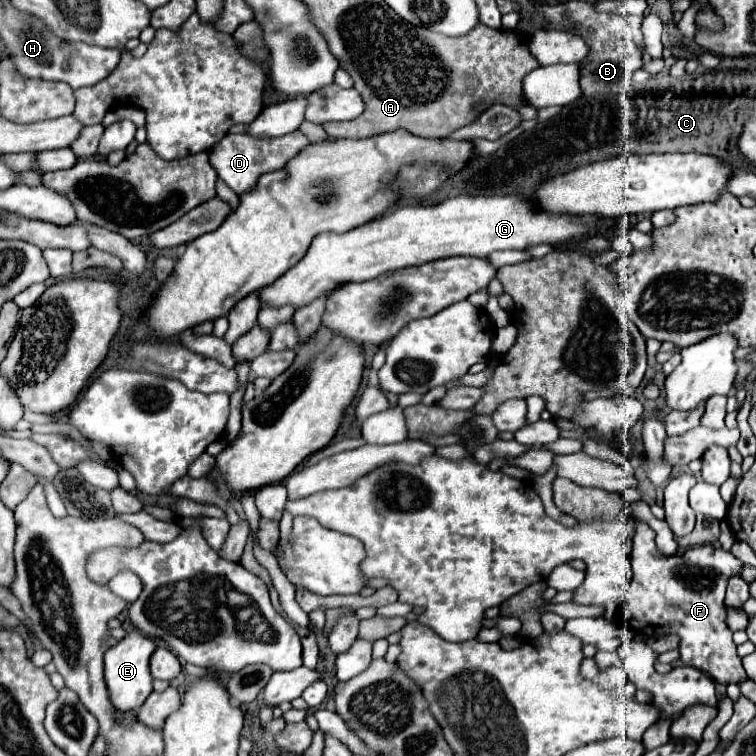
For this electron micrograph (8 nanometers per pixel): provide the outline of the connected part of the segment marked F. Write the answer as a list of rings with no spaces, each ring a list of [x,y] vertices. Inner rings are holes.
[[[639,522],[635,526],[635,546],[631,554],[633,562],[633,580],[623,596],[621,602],[615,602],[615,606],[623,608],[623,618],[639,634],[647,632],[661,632],[661,634],[675,634],[681,638],[681,660],[687,666],[695,666],[697,670],[703,670],[709,674],[715,682],[719,684],[739,684],[747,680],[747,674],[741,666],[741,658],[737,654],[737,646],[731,638],[731,632],[725,626],[725,608],[723,608],[723,598],[725,598],[725,588],[731,576],[741,576],[745,562],[735,558],[729,550],[715,548],[713,544],[701,544],[701,546],[691,546],[683,554],[663,554],[657,544],[655,544],[655,530],[649,528],[647,524]]]

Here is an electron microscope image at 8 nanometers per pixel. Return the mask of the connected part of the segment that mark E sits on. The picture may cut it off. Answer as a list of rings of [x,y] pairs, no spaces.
[[[133,630],[119,644],[105,652],[105,684],[109,690],[109,700],[119,712],[137,710],[153,692],[153,678],[149,674],[149,656],[153,650],[155,642],[143,632]]]

